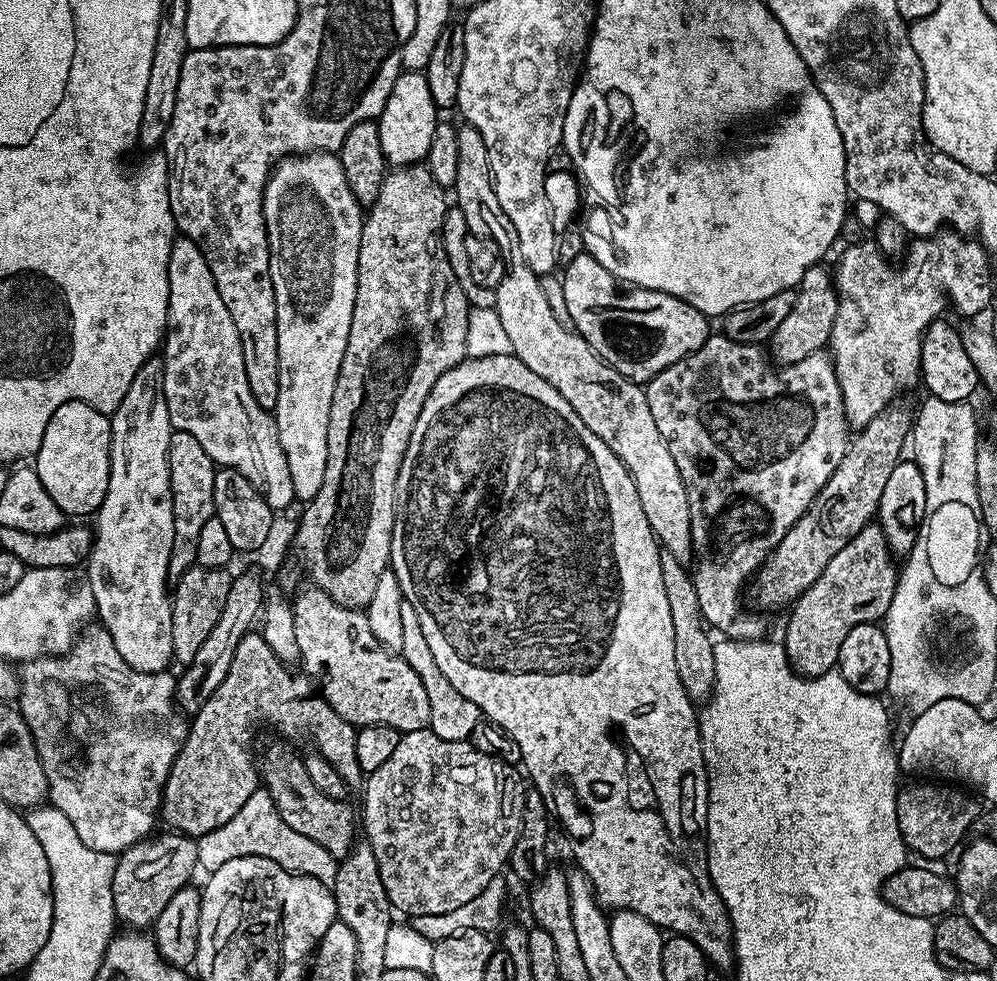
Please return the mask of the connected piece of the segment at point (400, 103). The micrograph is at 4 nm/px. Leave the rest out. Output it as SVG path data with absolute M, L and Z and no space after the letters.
M401 71L378 118L385 161L392 166L416 166L427 161L430 141L434 139L434 130L438 123L436 115L438 109L430 94L427 75L424 72Z

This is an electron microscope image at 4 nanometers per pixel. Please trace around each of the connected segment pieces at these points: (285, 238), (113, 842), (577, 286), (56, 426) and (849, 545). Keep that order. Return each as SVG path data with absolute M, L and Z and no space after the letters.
M305 152L294 156L286 156L272 169L268 177L268 185L264 188L264 228L268 232L268 269L270 282L274 286L276 299L276 333L278 334L278 402L274 409L276 428L280 431L282 450L286 454L286 462L290 466L290 482L294 482L296 500L307 502L313 500L322 490L322 478L326 474L326 434L330 426L330 402L334 398L334 386L338 382L338 370L342 366L342 354L346 354L346 342L350 334L350 318L354 314L354 298L356 297L356 271L358 270L358 250L364 229L362 206L354 198L350 186L346 182L346 174L340 165L339 155L331 152Z
M103 626L92 627L87 627L84 631L81 631L80 635L76 637L75 644L63 656L41 656L39 660L27 661L19 669L18 710L24 715L24 721L32 735L32 741L38 750L38 758L42 762L42 770L46 774L50 804L70 818L70 823L74 826L75 833L78 834L78 837L90 850L119 854L130 846L139 844L141 840L151 833L148 831L155 824L158 824L158 813L164 794L164 783L174 766L174 760L178 758L180 747L184 745L184 740L188 737L189 721L178 711L176 703L177 677L175 675L171 676L171 671L139 672L134 670L124 661L122 654L118 654L118 650L114 646L108 631Z
M582 254L562 272L572 328L606 363L627 380L643 386L666 366L694 354L710 335L709 317L665 292L633 287L619 292L616 277L593 256Z
M81 400L62 402L42 434L42 446L36 451L34 467L46 494L68 518L91 517L106 498L112 461L112 421L94 406Z
M876 522L866 525L830 559L821 577L791 605L792 613L784 628L784 653L798 675L811 678L833 671L846 634L859 624L883 621L896 589L898 564L895 562L886 534Z

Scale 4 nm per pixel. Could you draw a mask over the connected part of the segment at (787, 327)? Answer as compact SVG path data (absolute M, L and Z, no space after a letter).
M823 263L810 266L806 274L802 274L795 289L794 310L774 330L770 341L770 356L777 365L783 366L802 362L802 358L810 358L810 354L821 351L827 345L830 334L834 330L834 318L838 318L840 299L836 293L834 276L824 269Z

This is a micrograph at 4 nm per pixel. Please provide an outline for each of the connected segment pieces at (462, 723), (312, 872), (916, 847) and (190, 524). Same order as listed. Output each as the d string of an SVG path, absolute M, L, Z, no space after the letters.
M407 602L402 606L402 646L399 655L403 656L406 663L420 675L422 686L426 686L426 698L430 698L428 727L432 729L432 732L438 734L438 738L468 740L474 726L478 726L482 722L480 708L474 706L474 702L470 702L470 698L462 698L462 694L458 694L458 690L454 690L454 686L450 686L450 682L442 674L442 670L438 670L438 662L434 662L434 654L430 654L430 646L426 643L426 634L422 634L418 614L414 610L414 606Z
M254 790L245 796L242 810L238 810L238 814L234 814L234 818L226 822L226 826L218 826L218 830L199 837L196 849L199 867L205 868L205 873L208 874L218 870L218 866L230 862L230 858L261 856L282 866L287 872L297 872L299 876L309 876L330 886L338 867L336 859L326 850L322 850L318 842L310 842L306 834L298 834L298 830L290 830L290 826L282 822L266 790Z
M940 782L912 784L909 788L901 787L896 797L898 826L904 839L904 846L909 853L925 856L925 861L936 862L943 856L955 853L961 847L964 835L969 835L972 823L980 815L981 805L976 805L964 792L956 788L943 788Z
M173 431L170 438L168 465L172 475L172 490L176 505L176 533L168 574L169 577L178 578L196 564L196 551L202 534L202 526L206 526L206 522L210 522L210 518L216 515L214 478L218 468L212 463L206 450L202 450L202 445L198 442L198 438L194 438L194 434L177 431Z

